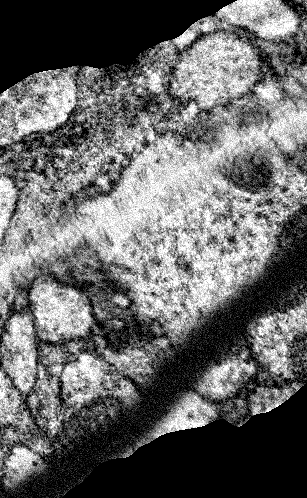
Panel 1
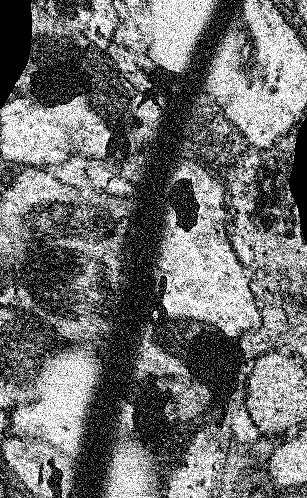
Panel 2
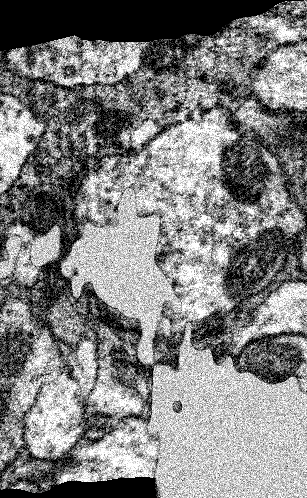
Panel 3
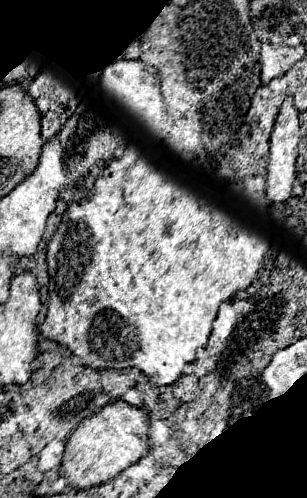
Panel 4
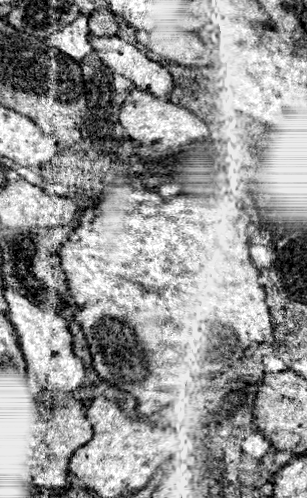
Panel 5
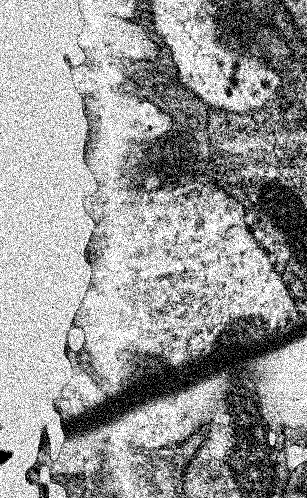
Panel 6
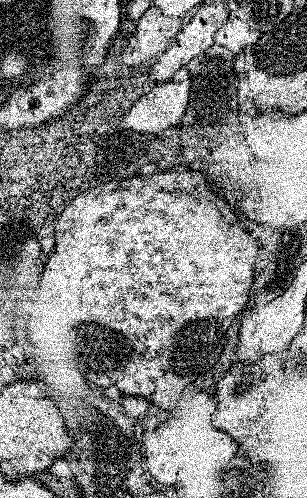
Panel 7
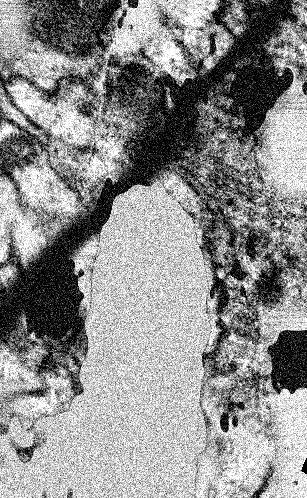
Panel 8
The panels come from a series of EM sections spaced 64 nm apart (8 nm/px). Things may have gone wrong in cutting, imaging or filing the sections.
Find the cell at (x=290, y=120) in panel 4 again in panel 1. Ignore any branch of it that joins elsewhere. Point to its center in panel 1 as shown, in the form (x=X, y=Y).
(x=17, y=346)

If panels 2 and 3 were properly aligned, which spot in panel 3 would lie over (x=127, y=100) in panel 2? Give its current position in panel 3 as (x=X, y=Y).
(x=1, y=335)

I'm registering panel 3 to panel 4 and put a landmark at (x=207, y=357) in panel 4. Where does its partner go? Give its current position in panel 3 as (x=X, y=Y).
(x=175, y=116)

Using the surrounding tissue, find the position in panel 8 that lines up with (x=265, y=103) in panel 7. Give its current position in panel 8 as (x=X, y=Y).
(x=85, y=90)

